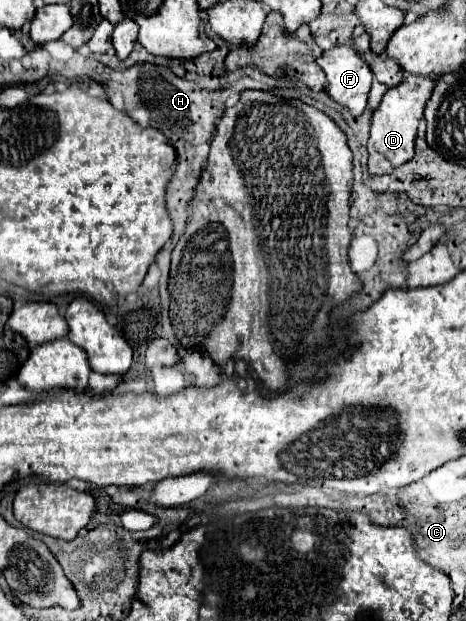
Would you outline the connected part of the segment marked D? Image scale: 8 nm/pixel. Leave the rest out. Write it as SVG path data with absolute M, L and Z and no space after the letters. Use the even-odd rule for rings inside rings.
M406 75L400 85L388 89L374 111L370 141L368 141L368 171L370 175L384 175L414 157L414 139L418 123L424 115L424 105L434 91L434 79L422 75Z

